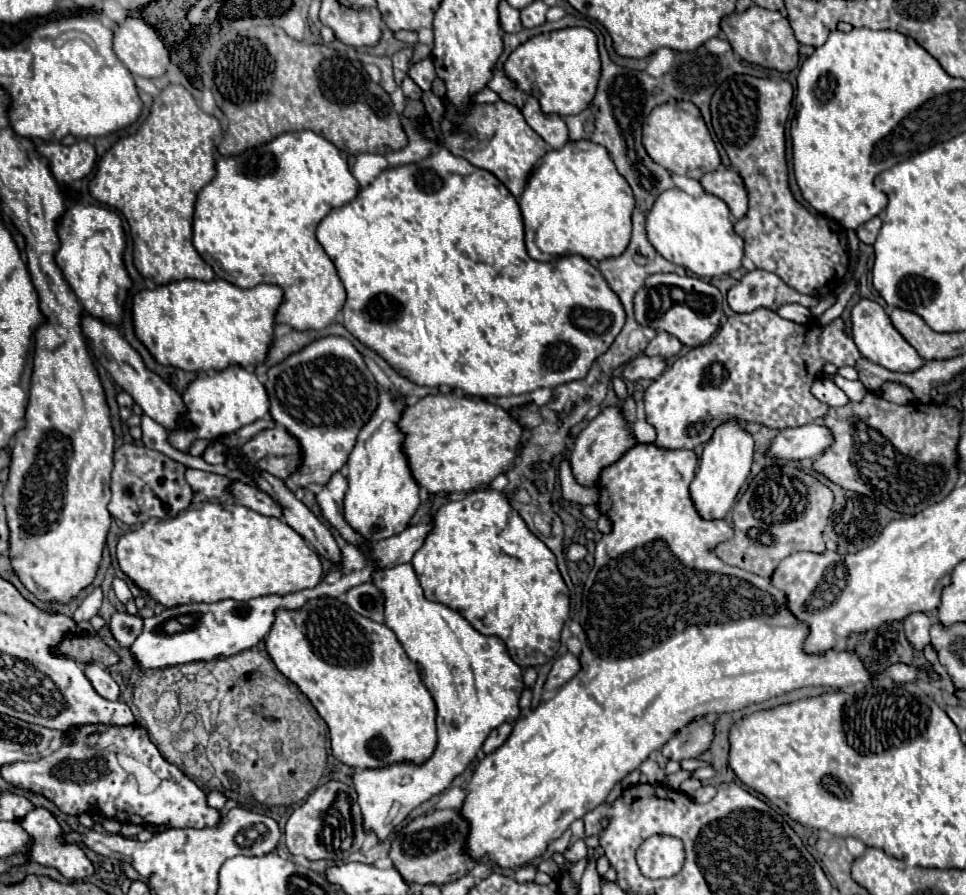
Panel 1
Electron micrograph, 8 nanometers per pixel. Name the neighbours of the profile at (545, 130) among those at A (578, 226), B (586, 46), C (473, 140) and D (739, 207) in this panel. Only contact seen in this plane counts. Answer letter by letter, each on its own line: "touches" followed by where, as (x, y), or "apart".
A: touches (559, 147)
B: touches (541, 108)
C: touches (533, 129)
D: apart

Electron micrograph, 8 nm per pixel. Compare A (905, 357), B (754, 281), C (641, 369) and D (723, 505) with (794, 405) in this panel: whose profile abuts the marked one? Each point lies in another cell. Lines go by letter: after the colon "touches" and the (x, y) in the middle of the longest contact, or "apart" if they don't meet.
A: touches (856, 345)
B: touches (756, 309)
C: touches (662, 373)
D: touches (720, 425)

